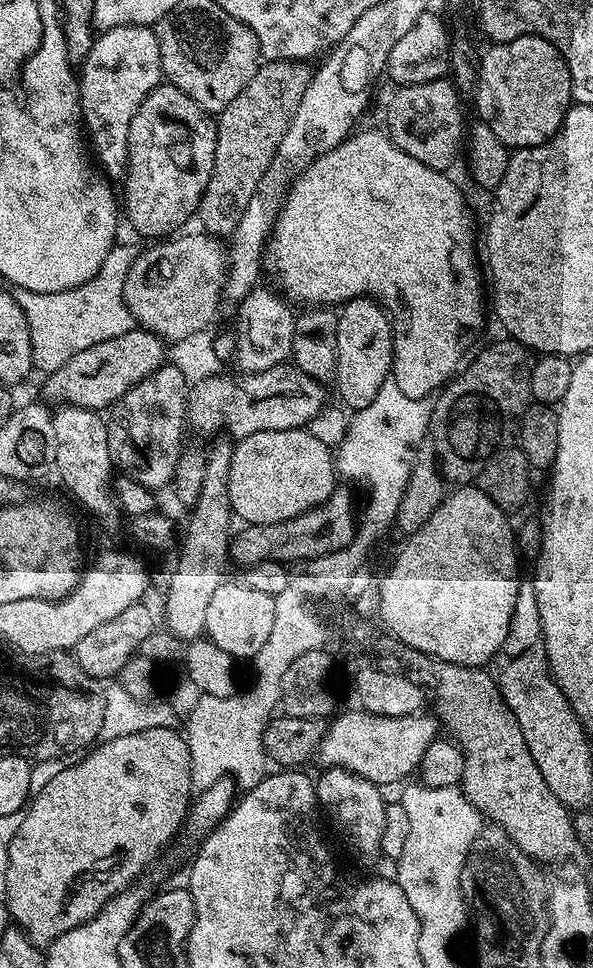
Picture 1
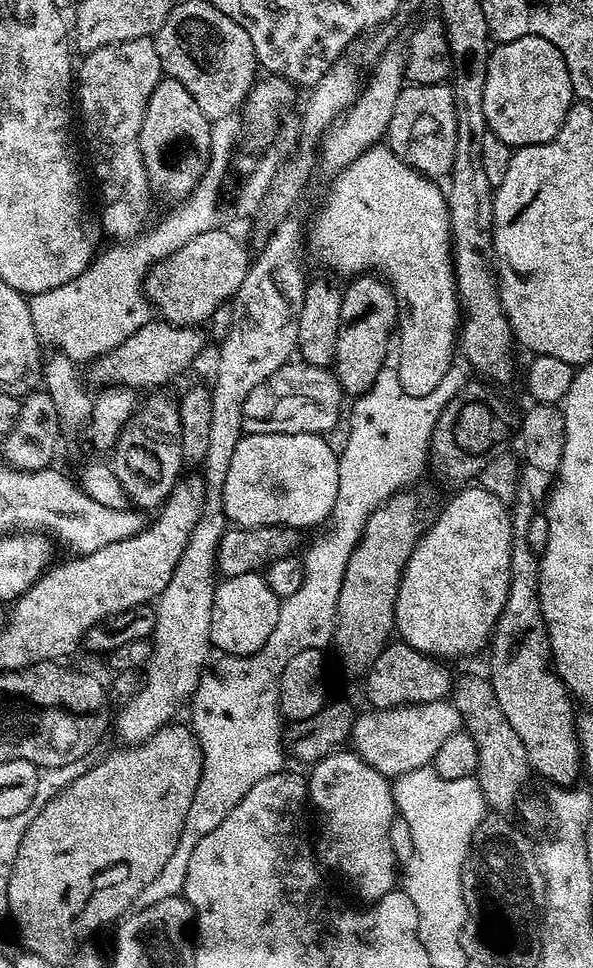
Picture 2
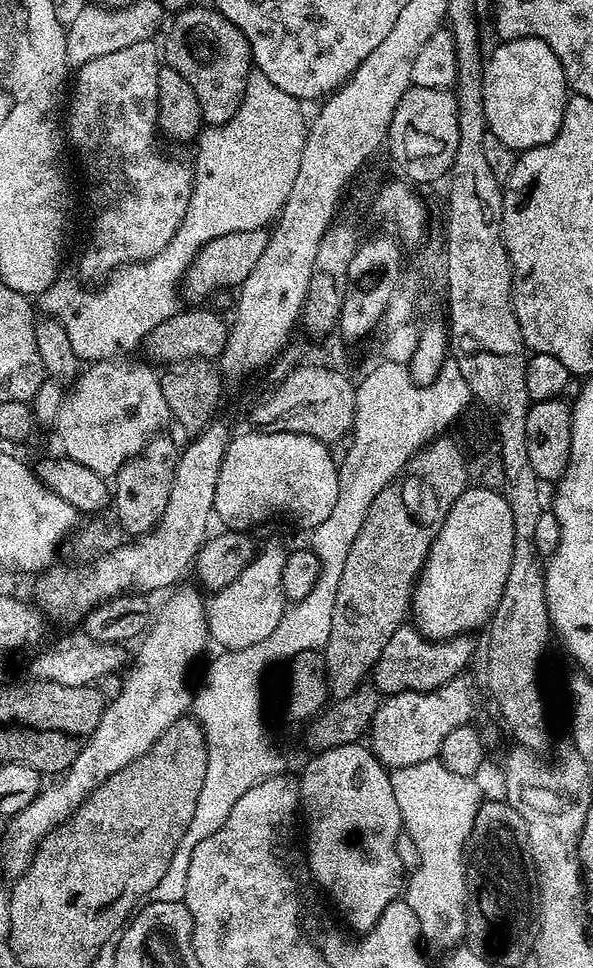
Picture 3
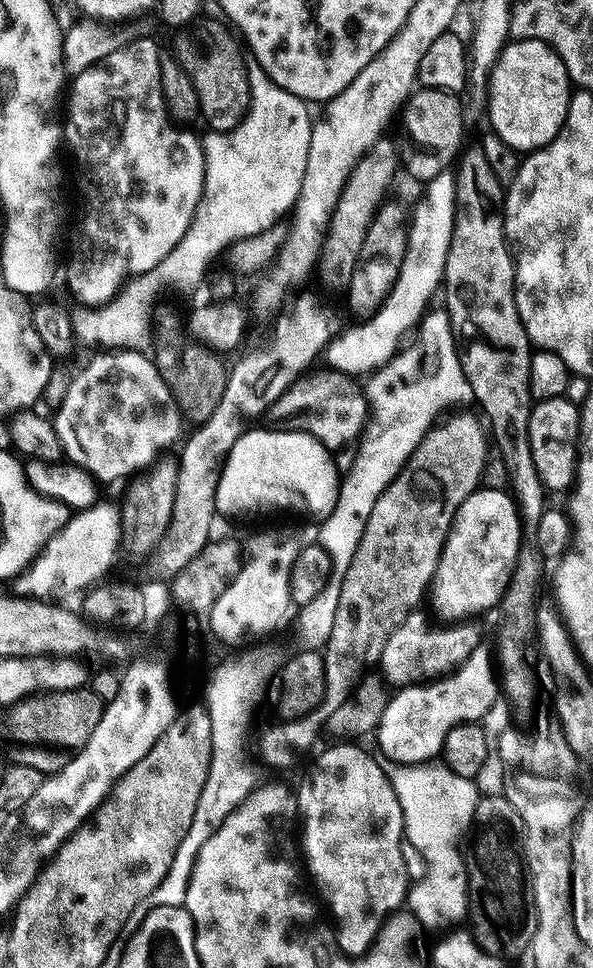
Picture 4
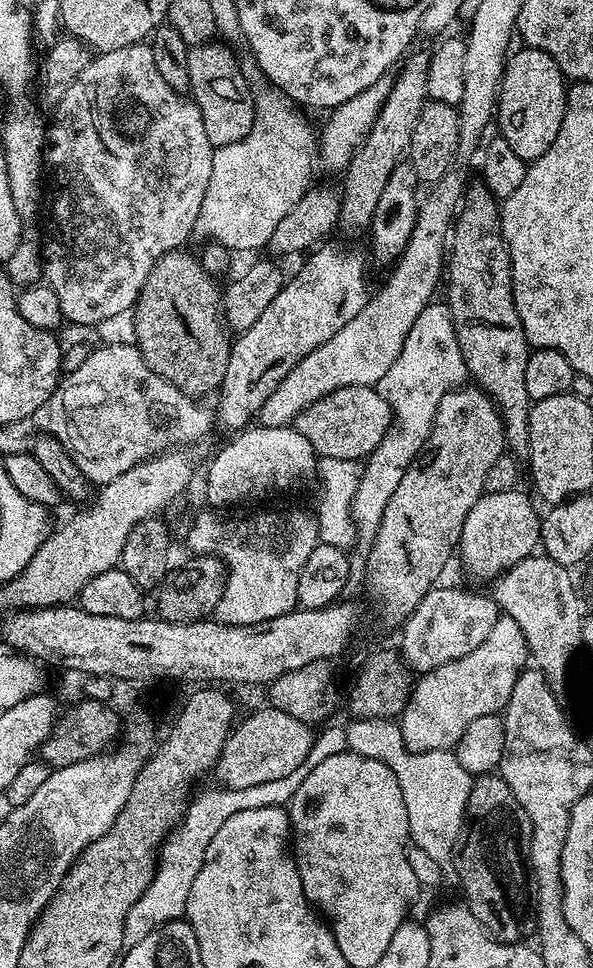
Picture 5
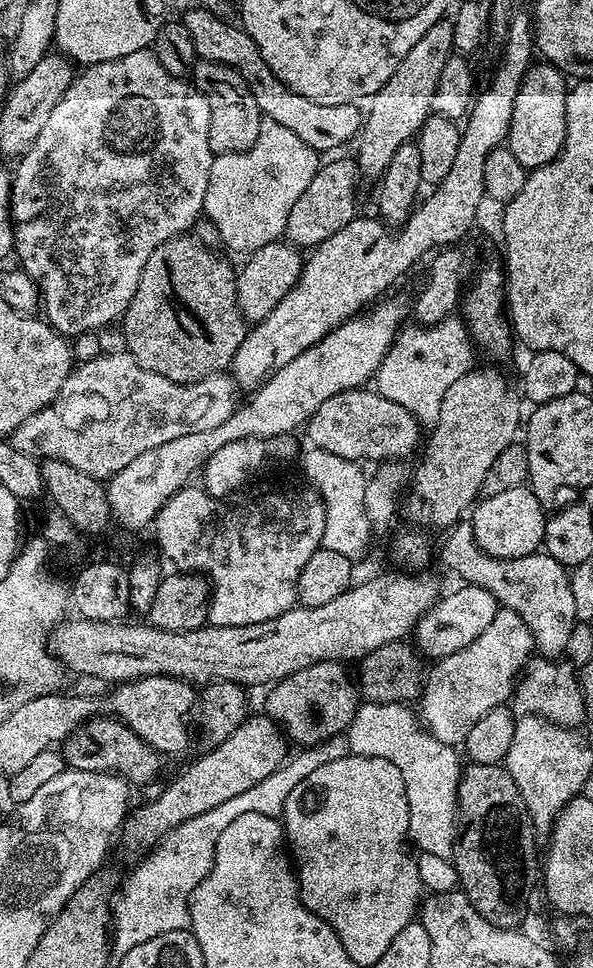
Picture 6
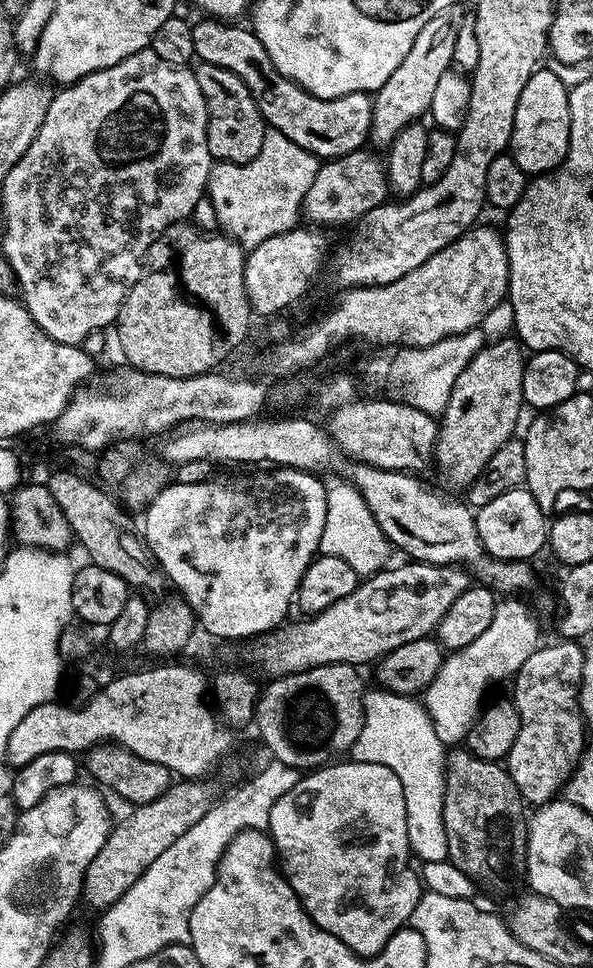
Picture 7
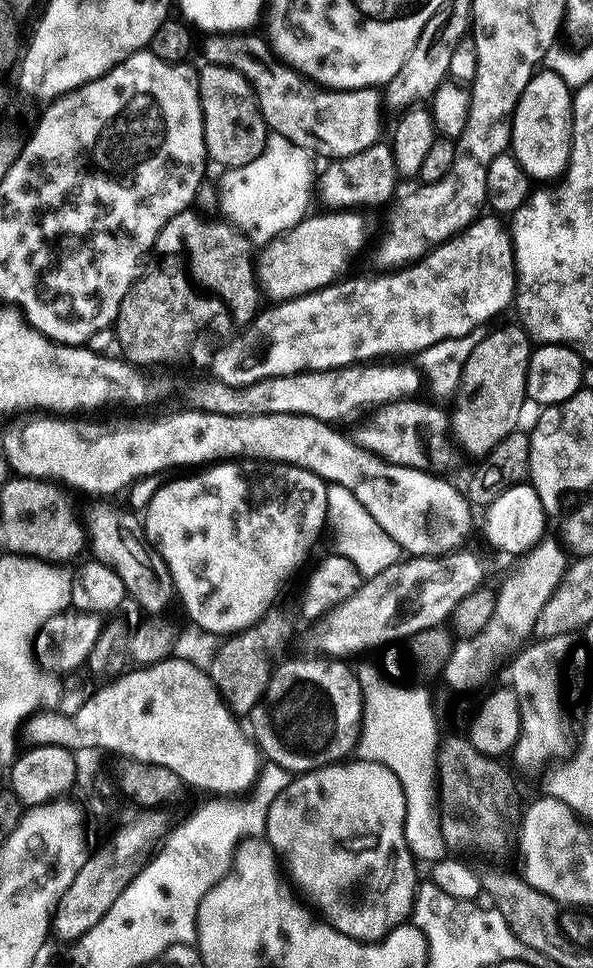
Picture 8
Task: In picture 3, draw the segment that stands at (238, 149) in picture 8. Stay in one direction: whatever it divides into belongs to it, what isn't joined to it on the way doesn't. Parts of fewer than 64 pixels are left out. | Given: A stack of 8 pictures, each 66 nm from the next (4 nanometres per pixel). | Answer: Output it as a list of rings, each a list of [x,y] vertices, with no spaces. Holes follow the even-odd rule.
[[[189,6],[183,12],[175,13],[167,25],[168,37],[162,43],[162,56],[167,67],[178,70],[186,82],[190,82],[190,90],[200,103],[200,115],[205,125],[224,124],[236,112],[236,107],[240,104],[240,99],[244,97],[248,73],[253,71],[252,51],[248,45],[248,39],[230,22],[226,17],[217,12],[215,7],[195,8]]]

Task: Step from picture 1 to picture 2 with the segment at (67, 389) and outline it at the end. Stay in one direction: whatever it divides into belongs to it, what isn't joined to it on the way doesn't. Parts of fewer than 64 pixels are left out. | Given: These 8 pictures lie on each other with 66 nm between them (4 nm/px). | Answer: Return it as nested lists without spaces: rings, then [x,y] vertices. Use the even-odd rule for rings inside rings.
[[[153,318],[143,324],[126,342],[114,346],[114,350],[102,353],[91,361],[88,376],[96,386],[123,386],[133,390],[156,390],[167,380],[172,380],[206,345],[205,333],[196,326],[170,324],[163,318]]]

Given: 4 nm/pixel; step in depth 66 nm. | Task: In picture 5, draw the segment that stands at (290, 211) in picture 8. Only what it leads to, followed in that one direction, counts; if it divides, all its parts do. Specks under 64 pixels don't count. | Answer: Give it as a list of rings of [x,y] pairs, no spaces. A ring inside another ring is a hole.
[[[241,51],[238,59],[242,74],[248,83],[253,89],[259,90],[254,96],[254,126],[250,126],[250,134],[246,134],[246,138],[213,151],[210,186],[206,186],[206,198],[202,198],[202,210],[196,219],[196,232],[199,235],[204,235],[209,241],[221,243],[236,254],[248,252],[251,248],[263,249],[267,245],[270,234],[274,234],[274,229],[278,227],[278,222],[282,222],[282,218],[290,214],[290,210],[303,198],[313,183],[312,158],[314,162],[318,152],[318,136],[315,131],[312,133],[311,126],[304,122],[305,113],[283,92],[265,86],[264,71],[260,69],[251,52]]]

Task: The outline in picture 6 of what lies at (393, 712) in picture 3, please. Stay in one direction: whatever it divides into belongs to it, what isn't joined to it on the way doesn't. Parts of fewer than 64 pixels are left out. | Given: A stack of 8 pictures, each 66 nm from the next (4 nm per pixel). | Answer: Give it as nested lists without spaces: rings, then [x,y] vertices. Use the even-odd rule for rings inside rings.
[[[500,608],[494,614],[494,622],[490,622],[466,650],[458,650],[458,654],[450,654],[431,665],[418,701],[418,716],[423,727],[438,738],[438,742],[463,745],[482,714],[490,714],[490,710],[511,701],[514,685],[533,652],[532,635],[526,622],[522,622],[514,610]]]

